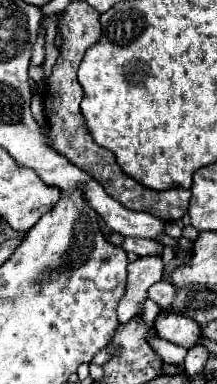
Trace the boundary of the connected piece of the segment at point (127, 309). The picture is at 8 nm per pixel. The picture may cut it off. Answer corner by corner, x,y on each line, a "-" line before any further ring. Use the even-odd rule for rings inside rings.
146,256
128,264
128,286
126,286
124,300
118,306
120,323
126,324
134,318
140,304
148,298
146,290
162,278
162,268
164,264
160,256

